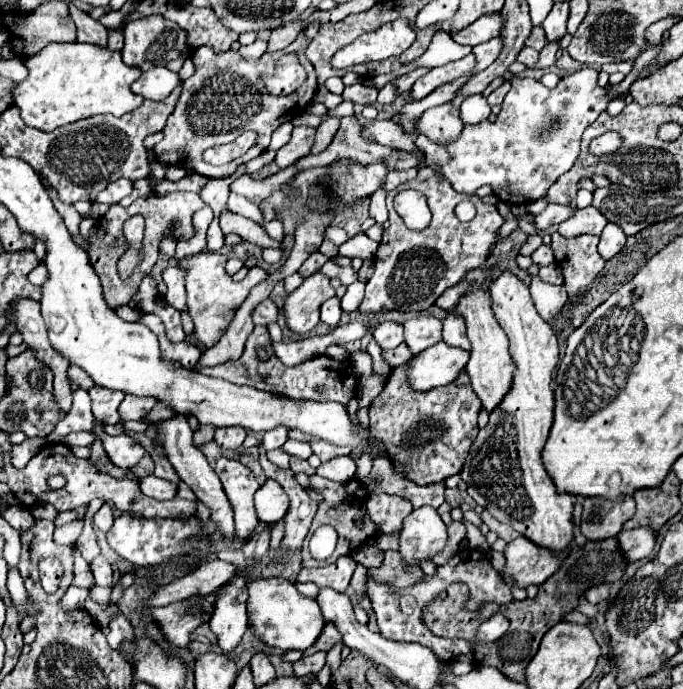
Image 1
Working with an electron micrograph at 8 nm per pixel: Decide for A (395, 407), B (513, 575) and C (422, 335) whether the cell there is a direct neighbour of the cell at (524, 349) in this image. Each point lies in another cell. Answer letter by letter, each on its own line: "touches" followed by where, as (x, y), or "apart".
A: touches (468, 451)
B: touches (540, 546)
C: apart

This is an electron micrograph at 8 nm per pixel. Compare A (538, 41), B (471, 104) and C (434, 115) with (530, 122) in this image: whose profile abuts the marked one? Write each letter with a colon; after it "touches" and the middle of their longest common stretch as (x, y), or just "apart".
A: apart
B: touches (477, 123)
C: touches (440, 143)

